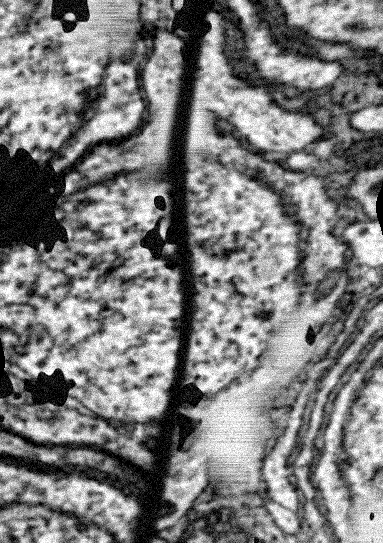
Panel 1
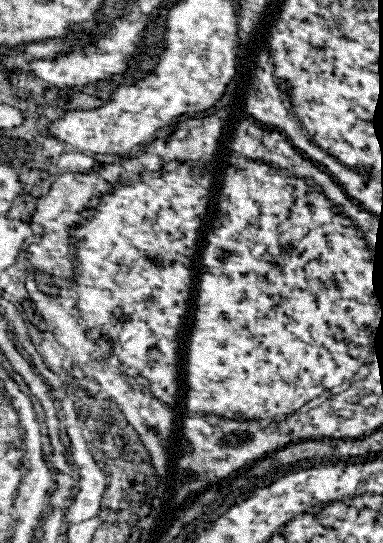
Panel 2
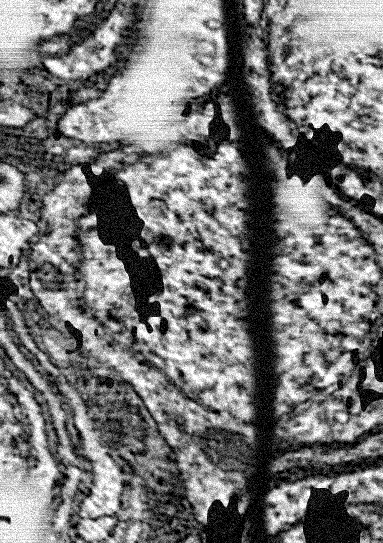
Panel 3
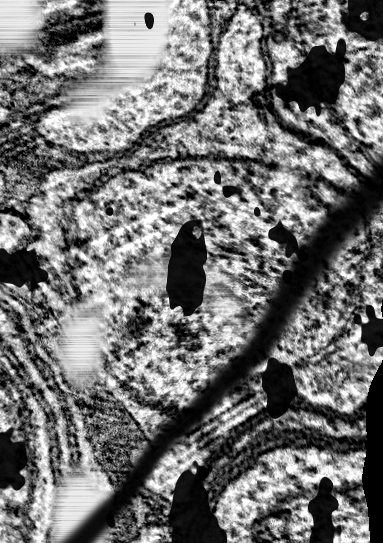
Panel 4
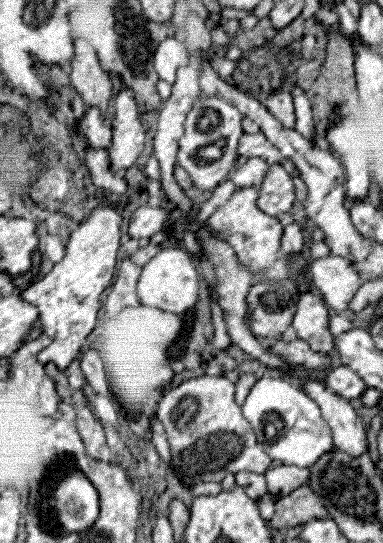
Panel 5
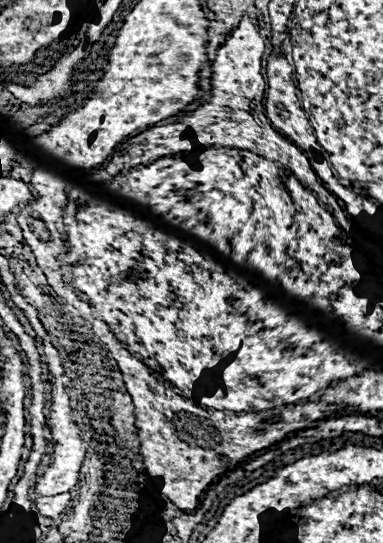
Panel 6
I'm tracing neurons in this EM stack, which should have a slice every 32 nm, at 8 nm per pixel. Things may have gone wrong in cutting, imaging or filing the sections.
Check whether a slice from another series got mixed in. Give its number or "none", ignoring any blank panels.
5

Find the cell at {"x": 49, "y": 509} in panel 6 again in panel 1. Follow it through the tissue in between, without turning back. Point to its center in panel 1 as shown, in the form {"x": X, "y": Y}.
{"x": 287, "y": 521}

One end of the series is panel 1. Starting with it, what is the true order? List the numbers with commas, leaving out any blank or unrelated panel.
1, 2, 3, 4, 6

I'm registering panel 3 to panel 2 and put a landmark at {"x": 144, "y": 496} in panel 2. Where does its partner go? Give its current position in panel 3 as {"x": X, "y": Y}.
{"x": 173, "y": 497}

